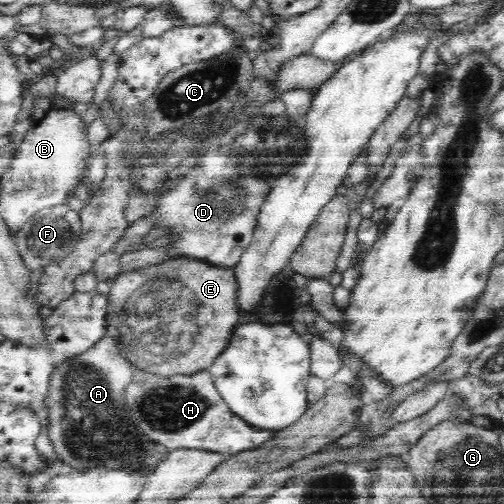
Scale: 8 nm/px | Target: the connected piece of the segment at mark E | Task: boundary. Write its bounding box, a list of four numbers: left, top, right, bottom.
[107,258,242,374]

